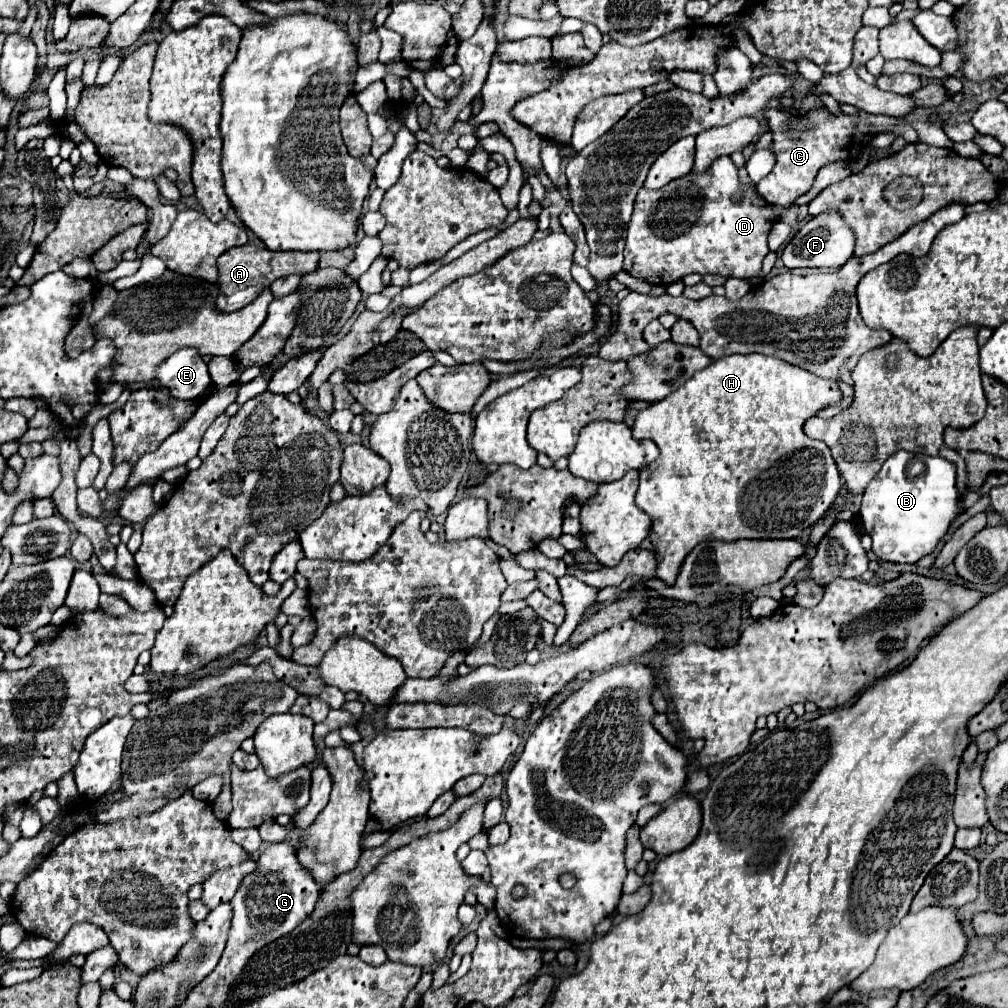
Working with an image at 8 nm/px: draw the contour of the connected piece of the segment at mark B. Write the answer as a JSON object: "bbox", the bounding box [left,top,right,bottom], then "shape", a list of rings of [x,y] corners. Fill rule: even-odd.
{"bbox":[861,450,957,562],"shape":[[[899,450],[887,458],[863,492],[861,520],[865,532],[873,538],[873,552],[879,560],[917,562],[935,550],[957,516],[955,464],[941,456],[927,456]]]}

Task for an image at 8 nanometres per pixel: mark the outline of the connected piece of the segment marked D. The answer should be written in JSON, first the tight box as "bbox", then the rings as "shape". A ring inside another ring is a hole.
{"bbox":[623,156,777,284],"shape":[[[721,156],[719,160],[715,160],[715,164],[711,164],[709,170],[701,172],[701,174],[693,174],[689,172],[687,176],[681,176],[679,180],[673,180],[671,184],[659,188],[659,190],[649,190],[649,188],[641,188],[639,194],[637,194],[637,200],[635,200],[635,210],[633,210],[633,216],[631,216],[631,222],[627,226],[627,244],[625,244],[625,264],[623,264],[623,270],[629,272],[631,276],[635,278],[643,278],[651,284],[671,284],[675,280],[681,280],[683,276],[691,274],[691,272],[697,272],[697,274],[719,274],[719,276],[725,276],[725,278],[753,278],[753,276],[759,276],[761,272],[761,264],[763,264],[763,258],[767,256],[769,252],[769,246],[767,246],[767,234],[769,230],[773,228],[773,224],[777,222],[777,206],[773,204],[767,204],[767,200],[761,200],[761,196],[755,192],[755,186],[743,186],[739,182],[739,176],[737,176],[737,166],[733,164],[733,160],[729,156]],[[741,192],[741,200],[735,202],[733,196]]]}

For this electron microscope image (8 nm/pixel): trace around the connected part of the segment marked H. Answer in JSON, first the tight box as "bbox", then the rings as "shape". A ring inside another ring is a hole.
{"bbox":[631,354,841,584],"shape":[[[731,354],[719,360],[713,360],[707,368],[695,372],[693,378],[689,378],[683,386],[679,386],[673,394],[669,394],[665,400],[653,402],[645,410],[641,410],[635,416],[635,424],[631,428],[635,440],[649,438],[657,444],[659,448],[659,458],[647,464],[647,468],[639,470],[639,490],[637,490],[637,506],[645,510],[651,520],[651,534],[649,540],[655,546],[657,554],[657,578],[663,580],[665,584],[675,584],[675,578],[679,574],[679,566],[685,560],[685,556],[703,540],[713,538],[713,540],[741,540],[741,538],[797,538],[801,536],[815,520],[823,518],[825,512],[831,508],[839,488],[841,488],[841,476],[839,470],[835,468],[835,460],[829,452],[829,448],[819,442],[811,440],[803,432],[803,424],[807,418],[815,416],[821,408],[835,404],[841,400],[841,390],[839,390],[839,380],[831,378],[817,378],[815,374],[803,370],[803,368],[793,368],[793,364],[787,364],[785,360],[779,360],[775,356],[763,356],[763,354]]]}

